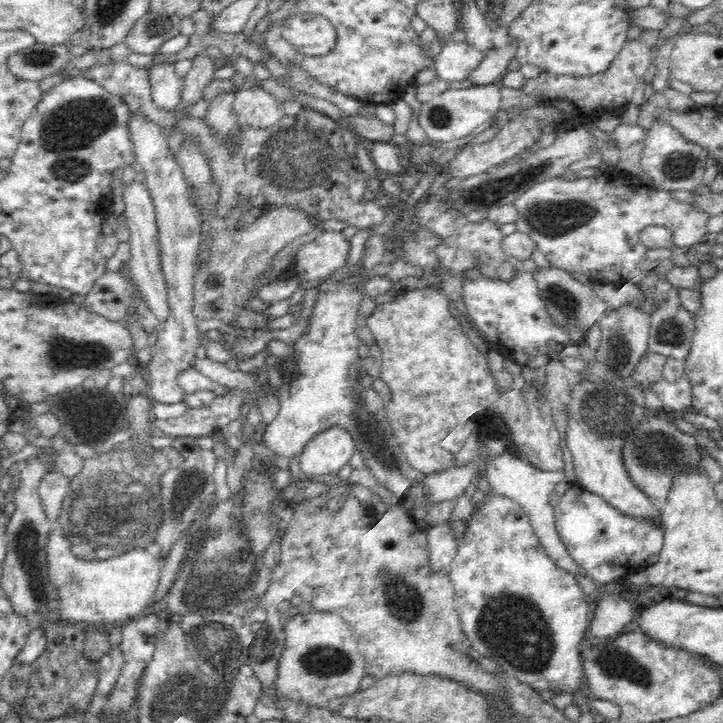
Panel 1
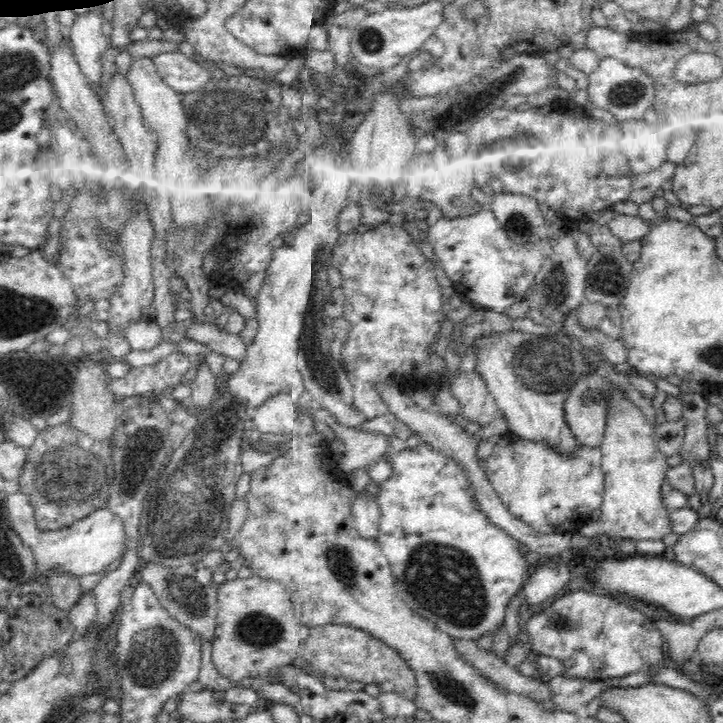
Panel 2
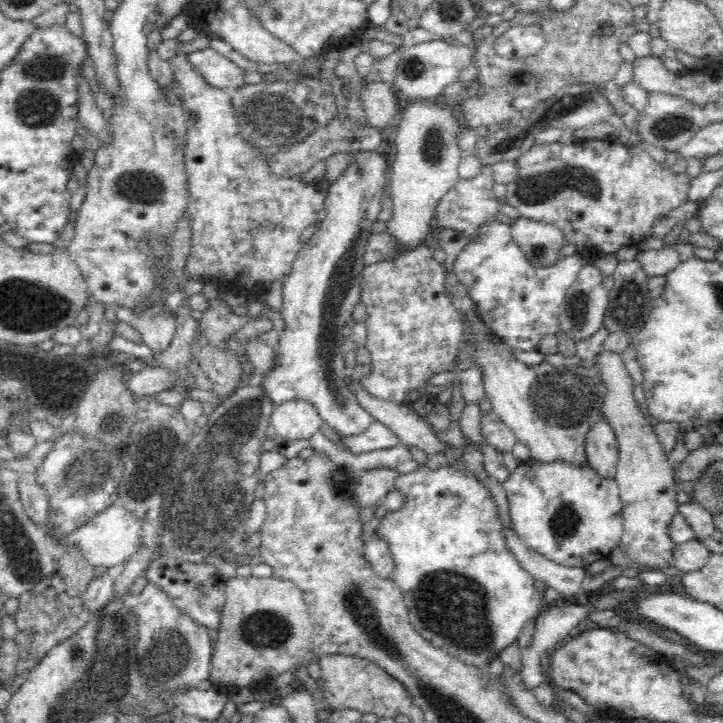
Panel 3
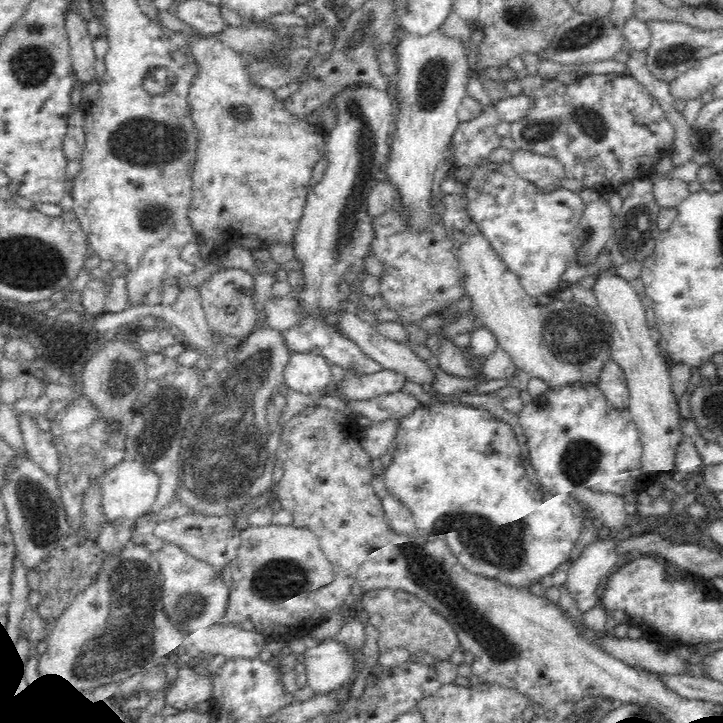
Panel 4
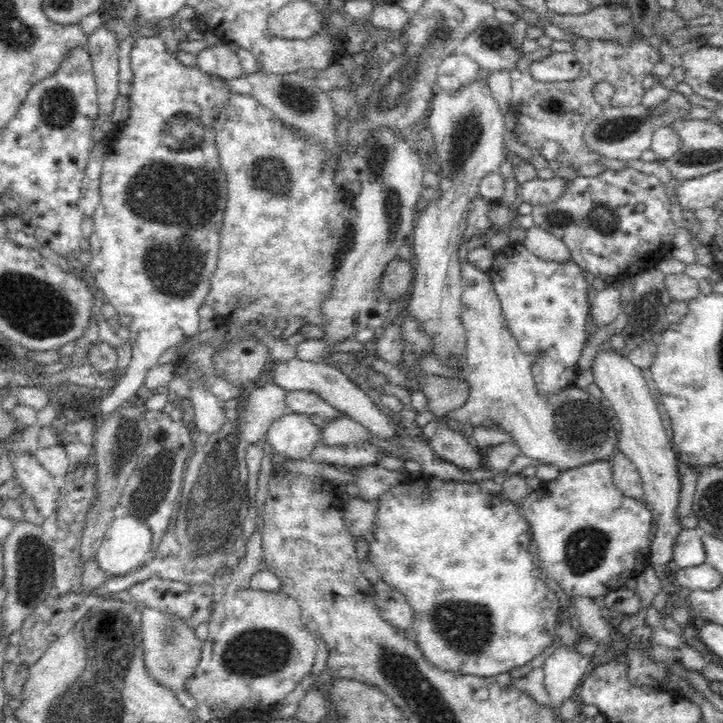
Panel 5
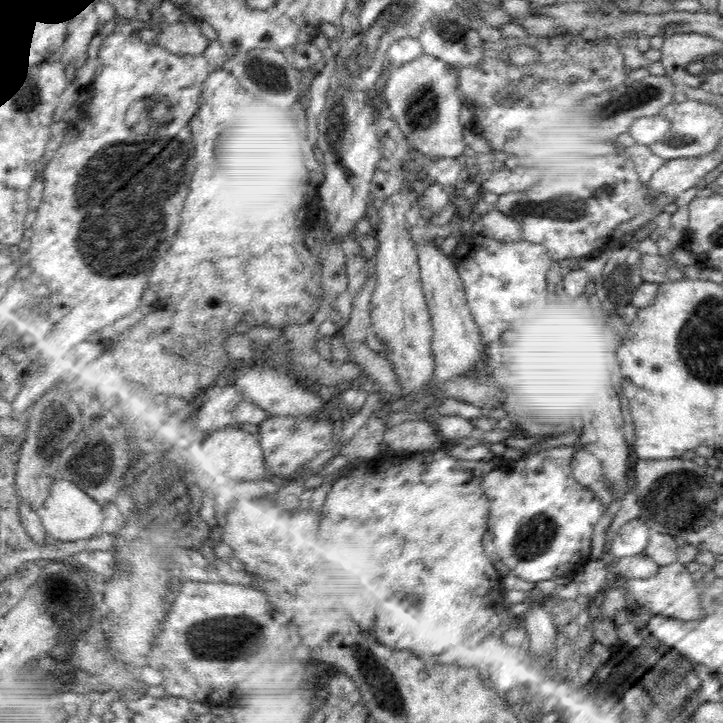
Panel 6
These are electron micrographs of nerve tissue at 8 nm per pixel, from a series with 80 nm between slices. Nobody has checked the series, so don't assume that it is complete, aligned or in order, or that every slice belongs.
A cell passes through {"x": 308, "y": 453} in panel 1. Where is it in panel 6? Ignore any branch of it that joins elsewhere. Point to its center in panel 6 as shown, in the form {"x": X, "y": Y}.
{"x": 235, "y": 455}

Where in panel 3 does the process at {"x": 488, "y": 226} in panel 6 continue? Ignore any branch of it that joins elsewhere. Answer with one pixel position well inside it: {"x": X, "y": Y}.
{"x": 541, "y": 243}

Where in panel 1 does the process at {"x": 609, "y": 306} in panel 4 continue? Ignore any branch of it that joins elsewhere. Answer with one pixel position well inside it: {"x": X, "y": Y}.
{"x": 696, "y": 557}

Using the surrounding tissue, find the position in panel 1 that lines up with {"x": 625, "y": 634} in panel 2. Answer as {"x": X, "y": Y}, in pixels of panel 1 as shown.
{"x": 685, "y": 679}

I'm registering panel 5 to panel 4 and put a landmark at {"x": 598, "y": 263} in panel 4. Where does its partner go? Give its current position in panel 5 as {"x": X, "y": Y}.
{"x": 607, "y": 352}

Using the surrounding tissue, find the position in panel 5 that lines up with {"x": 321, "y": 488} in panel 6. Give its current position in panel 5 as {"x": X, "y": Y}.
{"x": 368, "y": 485}

